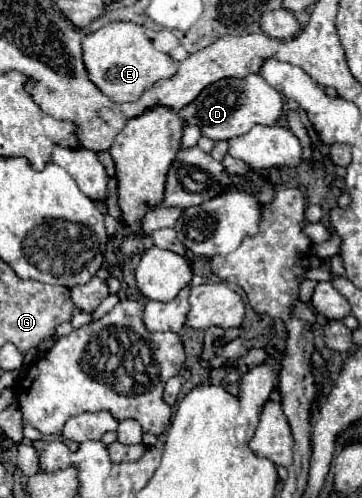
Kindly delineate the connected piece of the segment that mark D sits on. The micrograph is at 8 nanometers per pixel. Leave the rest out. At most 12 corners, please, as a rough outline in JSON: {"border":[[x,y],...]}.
{"border":[[260,75],[222,79],[178,111],[208,139],[234,139],[284,115]]}

